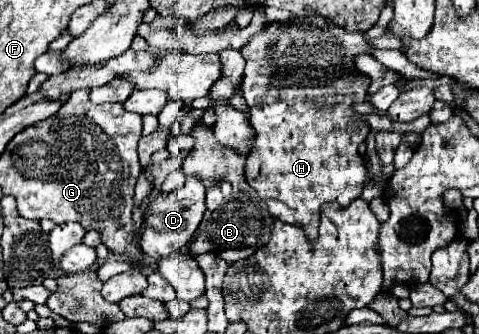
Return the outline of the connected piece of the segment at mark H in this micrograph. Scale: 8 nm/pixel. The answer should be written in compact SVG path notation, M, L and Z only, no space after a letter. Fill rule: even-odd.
M271 23L265 31L253 35L249 45L241 49L247 61L243 97L251 109L251 127L257 133L253 151L247 157L245 177L267 203L271 215L283 223L303 227L311 243L319 235L321 205L335 201L341 207L347 207L361 195L367 183L367 169L363 165L363 157L357 153L357 147L365 141L369 127L363 119L359 119L361 115L355 113L351 105L365 101L371 79L347 71L353 67L355 55L369 53L373 49L365 43L365 39L365 33L301 33L301 29L293 27L283 31L281 25Z

